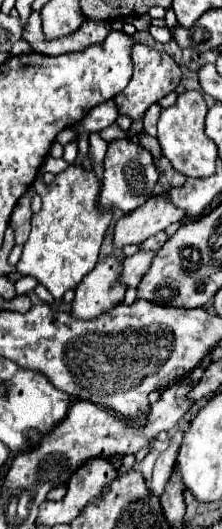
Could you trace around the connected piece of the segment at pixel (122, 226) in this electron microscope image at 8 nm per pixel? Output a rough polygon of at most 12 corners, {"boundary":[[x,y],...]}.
{"boundary":[[152,196],[114,228],[116,248],[140,244],[186,216]]}

